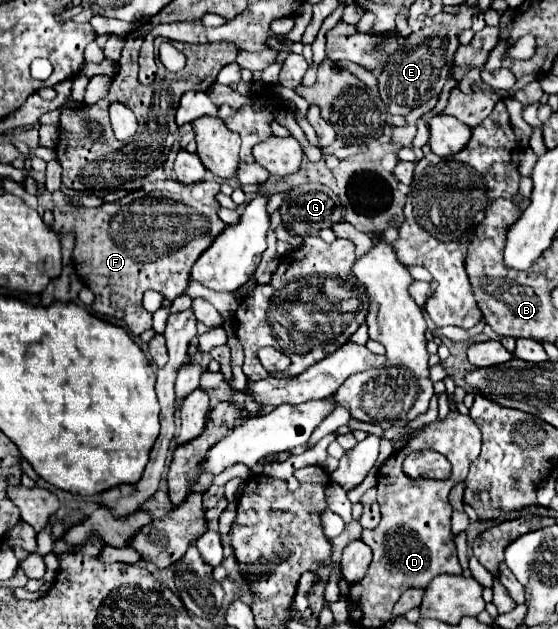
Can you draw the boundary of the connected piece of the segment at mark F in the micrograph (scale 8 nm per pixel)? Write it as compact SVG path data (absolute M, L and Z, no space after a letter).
M165 180L147 182L143 188L99 208L55 208L51 228L59 234L75 234L73 264L83 284L95 294L91 308L123 320L135 336L149 330L153 314L143 308L143 294L157 290L165 300L185 294L193 262L225 228L217 216L217 192L217 182L181 184Z

